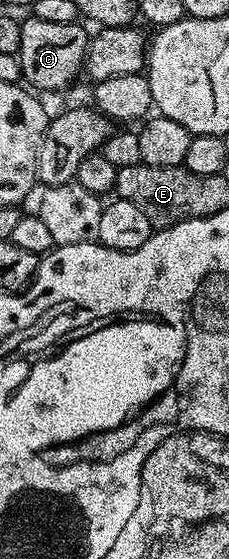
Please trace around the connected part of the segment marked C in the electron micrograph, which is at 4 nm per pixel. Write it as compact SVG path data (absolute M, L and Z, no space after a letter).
M35 17L21 20L22 32L17 56L22 62L22 79L35 92L62 91L78 74L80 76L83 74L88 34L86 35L85 29L80 24L78 21L56 24Z

